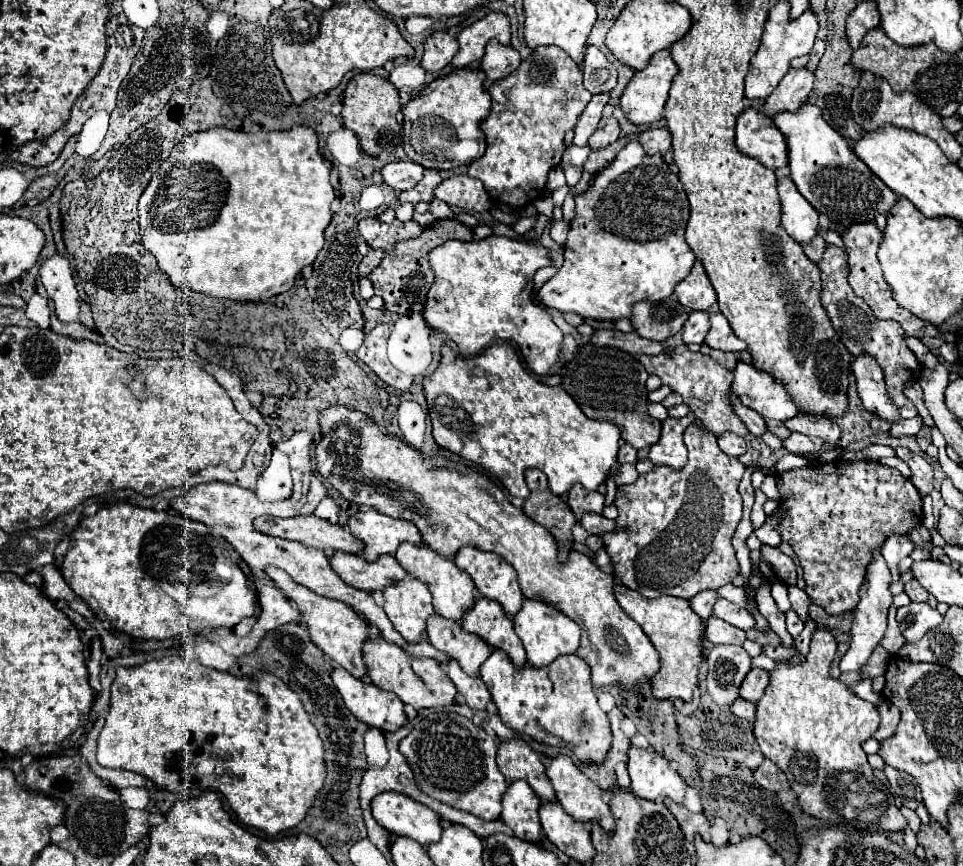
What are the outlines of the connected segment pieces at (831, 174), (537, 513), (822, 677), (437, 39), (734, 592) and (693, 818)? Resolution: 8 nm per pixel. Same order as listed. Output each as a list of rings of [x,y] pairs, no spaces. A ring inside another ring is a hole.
[[[805,103],[797,113],[779,113],[773,117],[777,129],[785,135],[789,149],[791,179],[809,203],[833,223],[849,227],[849,223],[871,223],[877,213],[887,215],[899,195],[891,191],[875,173],[855,155],[851,145],[829,127],[819,107]]]
[[[539,469],[525,471],[525,481],[527,487],[531,489],[531,495],[525,499],[523,511],[533,521],[549,529],[549,533],[555,537],[559,545],[559,561],[565,563],[573,549],[571,529],[577,523],[573,511],[559,495],[551,493],[551,489],[547,487],[547,477]]]
[[[819,627],[811,639],[811,653],[801,665],[777,663],[763,699],[757,703],[753,733],[767,759],[789,779],[797,801],[811,817],[849,825],[863,831],[903,831],[907,819],[895,807],[895,797],[873,775],[863,743],[879,727],[879,711],[853,691],[829,677],[837,641]]]
[[[435,31],[425,41],[425,53],[421,65],[427,71],[441,71],[447,67],[457,53],[457,39],[451,37],[447,31]]]
[[[729,583],[729,585],[725,585],[725,587],[719,589],[719,595],[725,597],[725,599],[729,599],[729,601],[733,601],[733,603],[737,603],[739,607],[747,609],[751,615],[757,613],[757,607],[751,605],[751,603],[747,603],[747,599],[743,599],[743,595],[745,595],[745,589],[743,587],[735,587],[733,583]]]
[[[665,799],[663,801],[667,805],[667,809],[673,813],[673,817],[679,821],[679,827],[685,835],[685,839],[691,843],[693,841],[693,835],[699,833],[705,841],[709,841],[709,821],[703,813],[689,813],[683,805],[671,801],[671,799]]]

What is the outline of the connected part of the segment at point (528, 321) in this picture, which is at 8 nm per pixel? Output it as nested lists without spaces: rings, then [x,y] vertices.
[[[501,235],[469,243],[447,241],[431,251],[429,263],[435,273],[435,283],[427,293],[421,315],[431,329],[447,333],[463,357],[479,355],[499,339],[511,341],[537,375],[543,377],[549,373],[559,359],[563,333],[553,323],[551,315],[529,297],[535,271],[551,265],[545,247]]]

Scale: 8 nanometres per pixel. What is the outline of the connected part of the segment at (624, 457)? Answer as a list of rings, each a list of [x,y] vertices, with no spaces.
[[[623,443],[621,449],[619,449],[619,457],[617,457],[621,463],[637,463],[637,449],[631,447],[629,443]]]

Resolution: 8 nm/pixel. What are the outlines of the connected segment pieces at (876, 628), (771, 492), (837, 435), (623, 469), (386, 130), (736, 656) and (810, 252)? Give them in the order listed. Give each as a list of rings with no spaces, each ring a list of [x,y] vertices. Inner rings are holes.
[[[875,553],[873,555],[873,563],[871,567],[867,569],[867,579],[865,579],[865,585],[861,587],[859,591],[859,605],[855,609],[855,623],[851,627],[851,645],[849,645],[849,651],[845,653],[845,657],[841,659],[841,671],[861,671],[865,665],[867,665],[867,659],[871,657],[873,649],[879,645],[879,641],[883,639],[885,635],[885,629],[887,629],[887,609],[893,601],[893,595],[889,593],[889,583],[891,583],[891,573],[889,573],[889,567],[883,559],[881,553]]]
[[[767,475],[760,489],[761,491],[763,491],[763,493],[765,493],[765,495],[767,495],[767,497],[769,497],[769,499],[773,499],[773,501],[781,503],[781,495],[779,495],[779,491],[777,491],[777,483],[775,483],[775,475]]]
[[[799,413],[793,419],[787,419],[785,427],[789,431],[797,431],[803,435],[821,437],[831,447],[837,447],[841,441],[841,429],[825,415],[803,415],[803,413]]]
[[[621,465],[617,469],[617,475],[615,475],[617,485],[629,485],[629,483],[635,483],[635,479],[639,479],[635,465]]]
[[[357,73],[343,93],[343,127],[351,129],[367,155],[377,157],[379,153],[393,153],[401,143],[401,123],[397,121],[397,113],[401,111],[399,93],[393,83],[385,77],[371,73]]]
[[[737,645],[713,647],[707,655],[707,693],[719,707],[731,707],[739,699],[739,687],[751,671],[751,655]]]
[[[817,237],[817,239],[813,239],[811,243],[803,245],[803,251],[805,251],[805,255],[807,255],[813,263],[819,263],[819,259],[823,259],[825,247],[827,247],[825,239],[823,239],[823,237]]]

